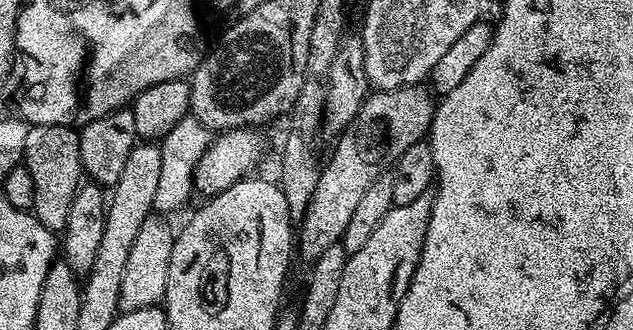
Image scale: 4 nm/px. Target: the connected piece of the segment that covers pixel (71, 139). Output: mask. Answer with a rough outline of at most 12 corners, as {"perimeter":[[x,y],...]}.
{"perimeter":[[33,124],[31,212],[63,231],[85,176],[72,125]]}

